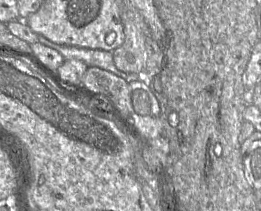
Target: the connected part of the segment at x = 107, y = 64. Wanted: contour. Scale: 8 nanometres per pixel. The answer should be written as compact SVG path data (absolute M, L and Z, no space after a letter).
M38 35L37 39L39 43L60 53L65 60L77 59L84 62L88 67L99 67L121 78L126 78L126 73L116 68L113 62L112 52L110 51L58 45L41 35Z

